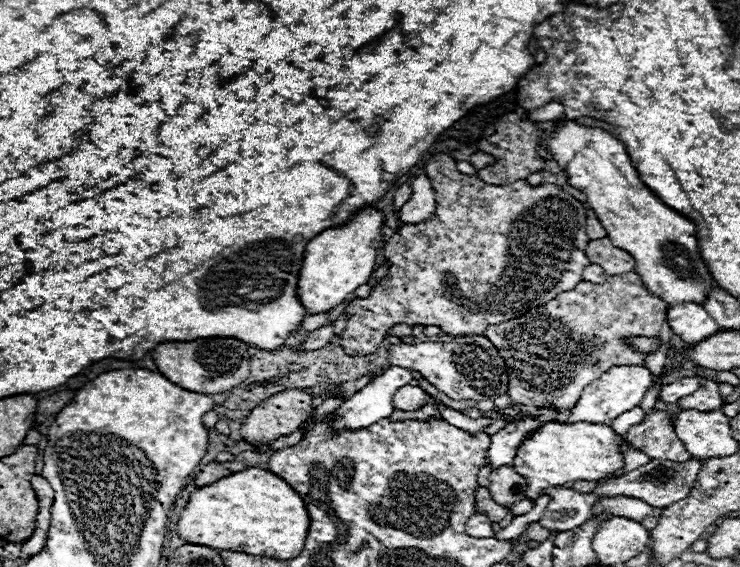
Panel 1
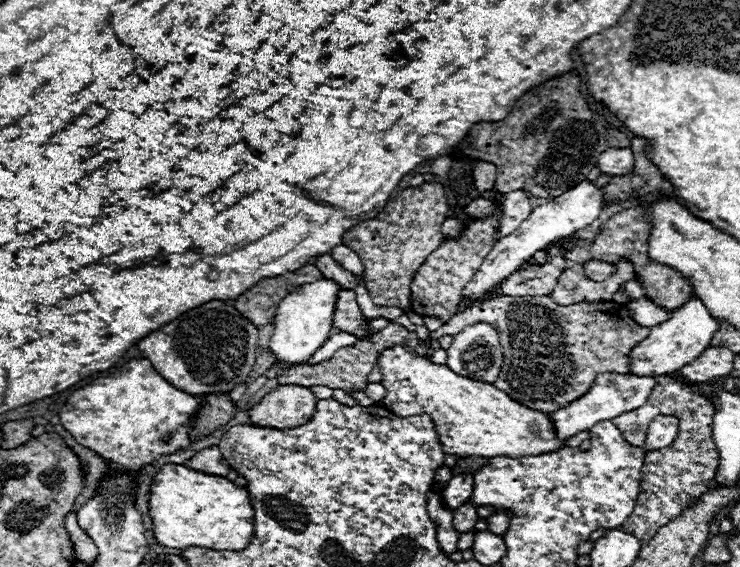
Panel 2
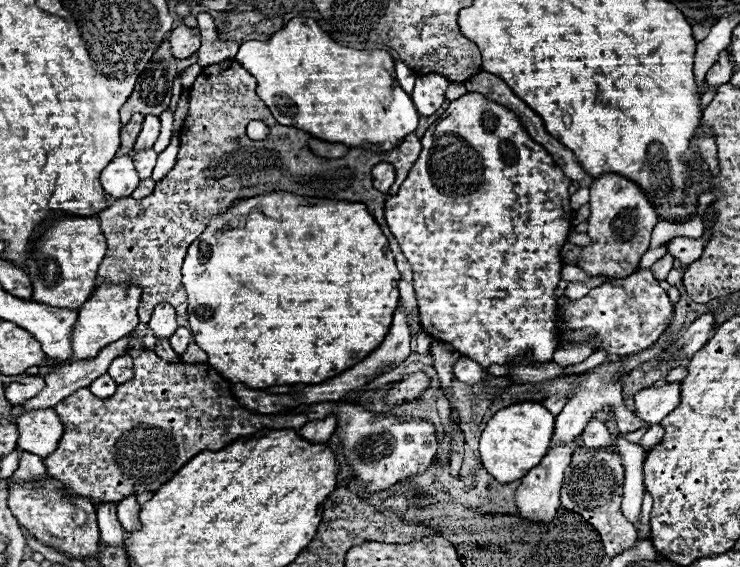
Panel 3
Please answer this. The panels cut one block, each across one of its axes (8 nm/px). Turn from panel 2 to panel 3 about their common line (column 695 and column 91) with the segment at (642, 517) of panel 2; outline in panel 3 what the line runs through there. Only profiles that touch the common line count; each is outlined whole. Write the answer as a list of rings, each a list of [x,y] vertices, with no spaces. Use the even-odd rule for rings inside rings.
[[[132,348],[128,350],[134,358],[134,376],[132,380],[118,384],[118,390],[110,398],[96,398],[88,387],[80,388],[62,404],[56,404],[54,410],[64,426],[64,434],[52,454],[44,458],[46,470],[52,478],[60,480],[72,496],[90,500],[94,506],[100,504],[118,504],[130,494],[156,492],[166,484],[190,458],[202,450],[220,450],[226,444],[250,436],[262,428],[302,428],[308,420],[304,414],[254,414],[242,408],[234,394],[232,384],[220,376],[208,364],[186,364],[186,362],[164,362],[150,350]]]

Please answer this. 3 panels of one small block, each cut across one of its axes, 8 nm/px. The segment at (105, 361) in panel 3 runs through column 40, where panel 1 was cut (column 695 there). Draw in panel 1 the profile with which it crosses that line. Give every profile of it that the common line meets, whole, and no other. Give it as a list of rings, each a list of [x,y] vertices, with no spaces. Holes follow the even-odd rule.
[[[700,378],[700,388],[692,396],[684,396],[684,400],[678,400],[678,406],[682,410],[700,410],[710,412],[724,406],[724,400],[718,392],[718,382],[712,378]]]

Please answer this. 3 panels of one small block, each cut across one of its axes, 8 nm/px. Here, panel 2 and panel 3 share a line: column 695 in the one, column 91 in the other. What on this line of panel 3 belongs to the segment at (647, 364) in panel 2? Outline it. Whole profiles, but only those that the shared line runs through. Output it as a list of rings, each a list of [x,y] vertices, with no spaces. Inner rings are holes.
[[[118,284],[118,286],[102,286],[100,290],[94,292],[94,296],[90,296],[90,300],[86,300],[82,304],[82,308],[78,310],[78,318],[70,336],[70,344],[72,344],[72,356],[68,360],[48,360],[50,368],[60,368],[66,364],[72,364],[76,360],[90,360],[94,358],[104,346],[128,336],[130,332],[134,332],[134,328],[138,326],[138,308],[140,302],[140,288],[138,286],[130,286],[130,284]]]

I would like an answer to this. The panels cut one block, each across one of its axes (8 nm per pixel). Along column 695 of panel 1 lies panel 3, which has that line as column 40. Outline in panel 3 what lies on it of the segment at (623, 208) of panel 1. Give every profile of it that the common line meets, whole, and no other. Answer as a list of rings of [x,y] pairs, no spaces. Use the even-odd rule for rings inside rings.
[[[54,216],[42,222],[32,234],[32,250],[26,256],[24,272],[32,280],[32,298],[40,304],[78,310],[94,294],[94,278],[106,254],[106,238],[96,216]]]

